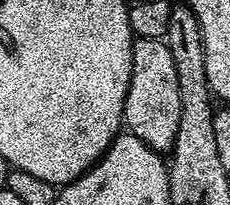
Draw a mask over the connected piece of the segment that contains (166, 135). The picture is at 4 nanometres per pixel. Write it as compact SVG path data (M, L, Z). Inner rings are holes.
M134 39L132 76L122 120L125 129L144 140L148 148L159 152L173 150L176 131L180 129L180 83L176 81L176 64L165 40Z

